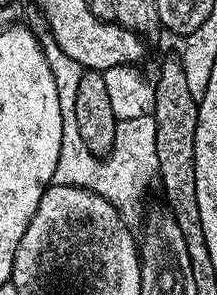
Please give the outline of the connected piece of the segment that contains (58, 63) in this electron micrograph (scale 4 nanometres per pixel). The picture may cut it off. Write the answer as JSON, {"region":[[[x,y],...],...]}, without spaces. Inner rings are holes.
{"region":[[[48,26],[36,29],[35,35],[41,42],[41,49],[47,58],[47,66],[51,66],[51,74],[54,75],[55,90],[59,90],[59,108],[63,113],[63,141],[60,146],[59,162],[56,163],[53,183],[59,185],[71,185],[74,188],[87,189],[97,193],[116,210],[127,222],[134,222],[141,212],[141,200],[148,190],[151,182],[158,179],[158,156],[155,154],[155,130],[157,123],[153,115],[142,116],[134,120],[118,121],[121,132],[117,134],[113,160],[105,164],[95,164],[95,160],[89,156],[81,140],[77,138],[75,127],[77,121],[71,118],[71,111],[75,111],[76,87],[79,86],[79,78],[82,67],[75,58],[67,58],[63,50],[59,50],[59,42],[51,34]]]}

